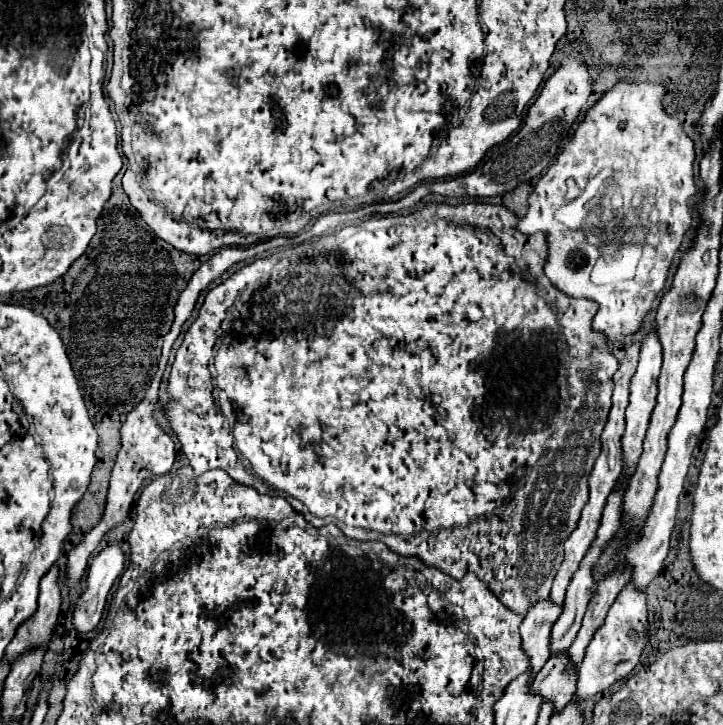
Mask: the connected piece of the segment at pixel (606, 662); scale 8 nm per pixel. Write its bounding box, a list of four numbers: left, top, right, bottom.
[574,582,648,704]

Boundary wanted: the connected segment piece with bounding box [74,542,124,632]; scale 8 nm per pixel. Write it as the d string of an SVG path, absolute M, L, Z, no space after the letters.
M108 542L108 546L90 562L86 588L84 594L80 594L80 600L74 610L76 630L90 632L98 626L106 604L106 596L122 570L124 570L124 550L120 542Z

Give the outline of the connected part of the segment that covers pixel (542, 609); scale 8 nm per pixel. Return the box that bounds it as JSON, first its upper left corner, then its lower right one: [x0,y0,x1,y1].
[520,600,562,678]

